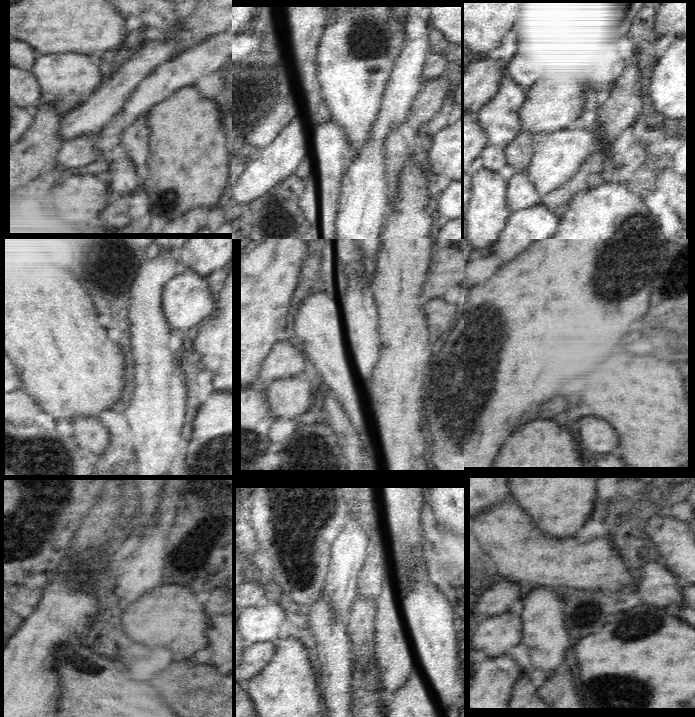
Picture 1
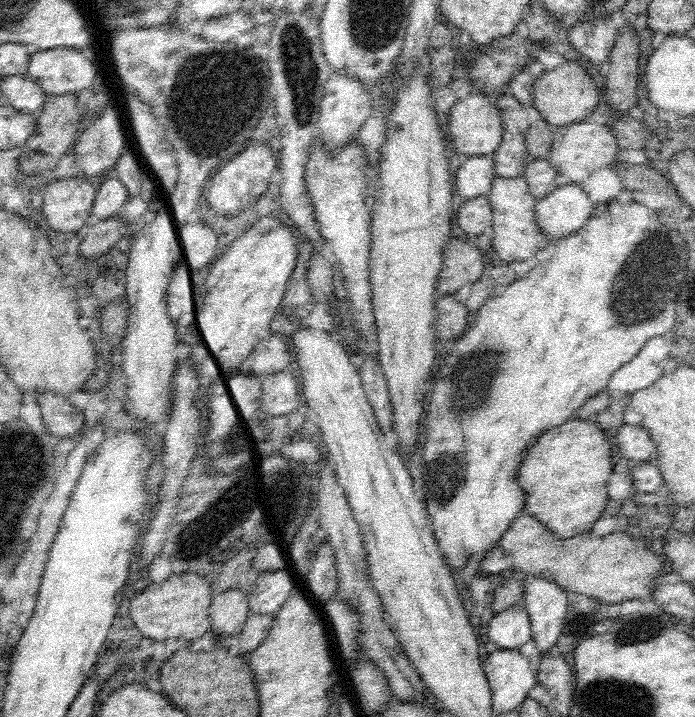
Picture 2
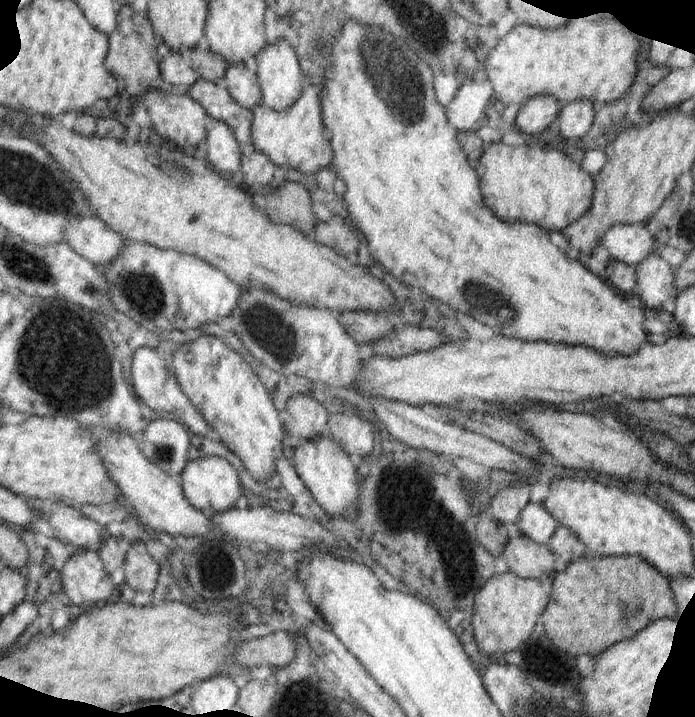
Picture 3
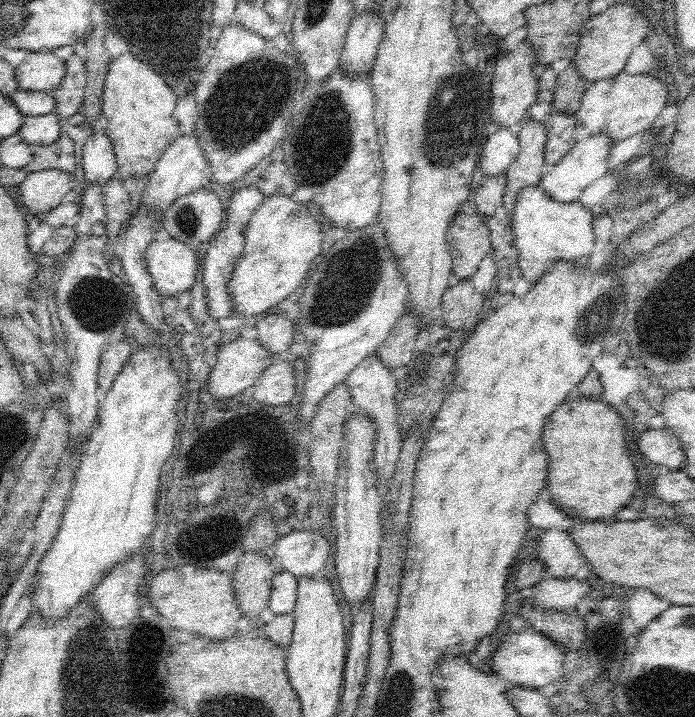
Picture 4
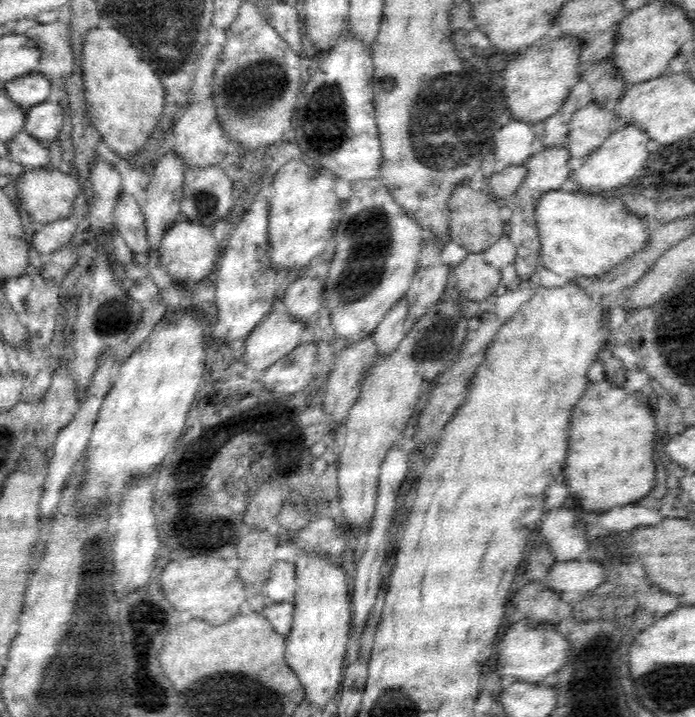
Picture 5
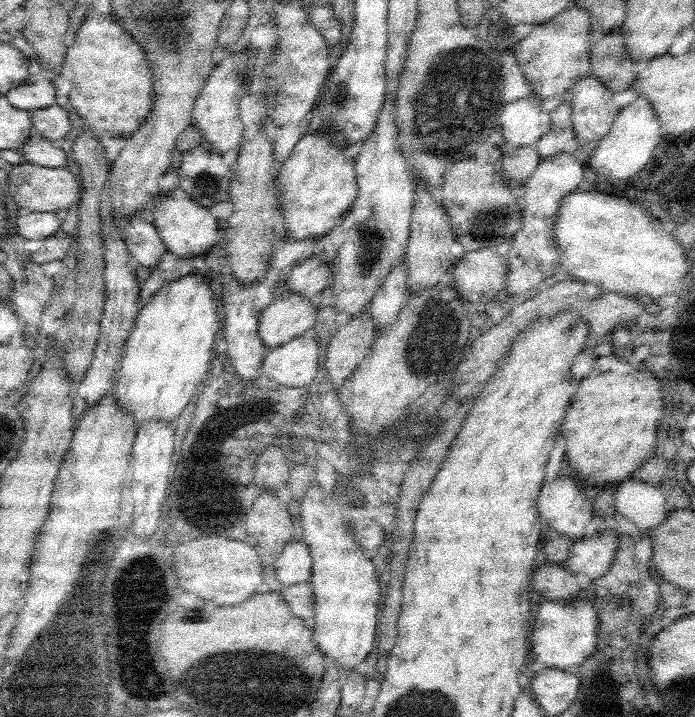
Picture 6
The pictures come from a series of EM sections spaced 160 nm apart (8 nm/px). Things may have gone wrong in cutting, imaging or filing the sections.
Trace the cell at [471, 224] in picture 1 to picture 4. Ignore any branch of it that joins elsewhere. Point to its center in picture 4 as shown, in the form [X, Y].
[540, 234]

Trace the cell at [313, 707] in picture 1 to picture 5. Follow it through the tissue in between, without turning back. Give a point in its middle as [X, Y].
[317, 649]

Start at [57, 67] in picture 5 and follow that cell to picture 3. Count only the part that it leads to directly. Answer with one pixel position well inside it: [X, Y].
[7, 547]

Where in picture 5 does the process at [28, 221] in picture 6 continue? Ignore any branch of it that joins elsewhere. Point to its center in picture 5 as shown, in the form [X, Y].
[55, 236]

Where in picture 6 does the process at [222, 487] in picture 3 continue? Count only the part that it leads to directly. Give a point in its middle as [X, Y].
[188, 230]

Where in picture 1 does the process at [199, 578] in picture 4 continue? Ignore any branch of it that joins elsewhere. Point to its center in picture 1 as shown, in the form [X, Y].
[170, 616]

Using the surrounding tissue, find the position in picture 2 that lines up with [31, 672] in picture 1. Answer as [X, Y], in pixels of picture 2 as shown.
[44, 683]

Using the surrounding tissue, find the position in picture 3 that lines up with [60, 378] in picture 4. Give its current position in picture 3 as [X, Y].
[265, 636]

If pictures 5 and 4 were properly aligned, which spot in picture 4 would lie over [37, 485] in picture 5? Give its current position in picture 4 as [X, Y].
[46, 477]

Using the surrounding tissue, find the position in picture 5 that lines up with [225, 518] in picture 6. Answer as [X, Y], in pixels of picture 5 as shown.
[223, 530]

